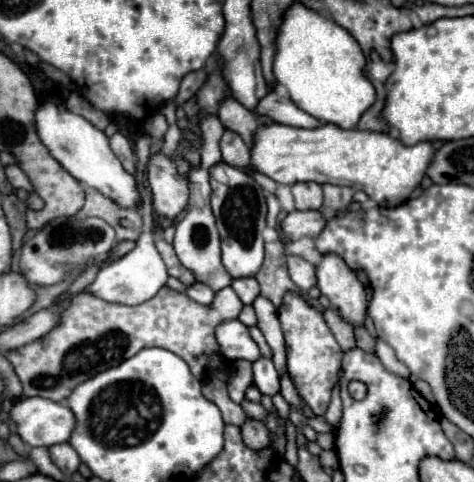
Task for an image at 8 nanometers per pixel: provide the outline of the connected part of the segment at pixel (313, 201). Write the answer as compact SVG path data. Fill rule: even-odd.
M294 183L292 195L296 209L320 209L322 207L322 185L318 183Z

